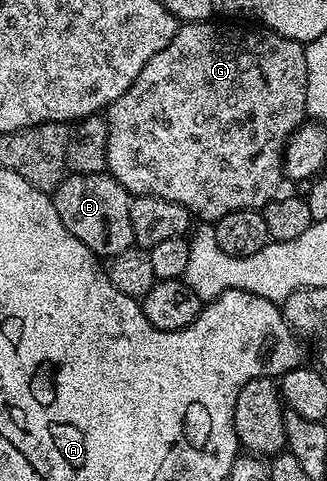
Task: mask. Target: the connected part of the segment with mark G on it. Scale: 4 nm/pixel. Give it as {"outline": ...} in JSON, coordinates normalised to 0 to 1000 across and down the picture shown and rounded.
{"outline":[[[569,44],[544,58],[526,85],[440,143],[428,143],[428,160],[391,177],[391,185],[352,214],[339,214],[318,233],[330,268],[330,310],[324,312],[324,356],[401,407],[462,405],[502,410],[502,418],[538,418],[538,426],[563,426],[584,449],[618,459],[661,459],[713,439],[771,439],[798,435],[853,403],[850,387],[869,378],[865,314],[890,281],[939,245],[936,195],[942,193],[942,127],[936,100],[899,81],[869,77],[856,69],[804,60],[789,52],[725,56],[725,46],[667,48],[679,44]]]}

